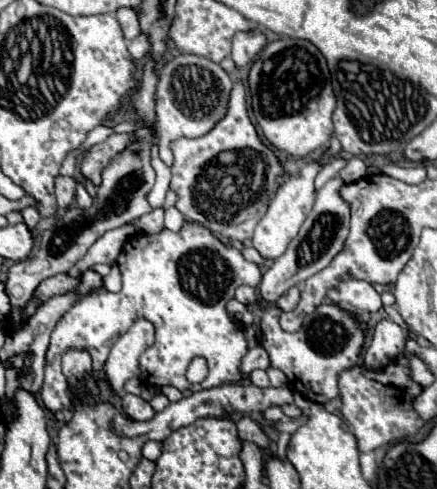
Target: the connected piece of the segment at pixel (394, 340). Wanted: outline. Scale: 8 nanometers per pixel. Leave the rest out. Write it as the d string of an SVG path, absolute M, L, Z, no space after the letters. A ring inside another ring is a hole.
M381 320L375 326L371 344L363 352L363 366L367 370L383 370L399 354L405 352L407 332L393 320Z

